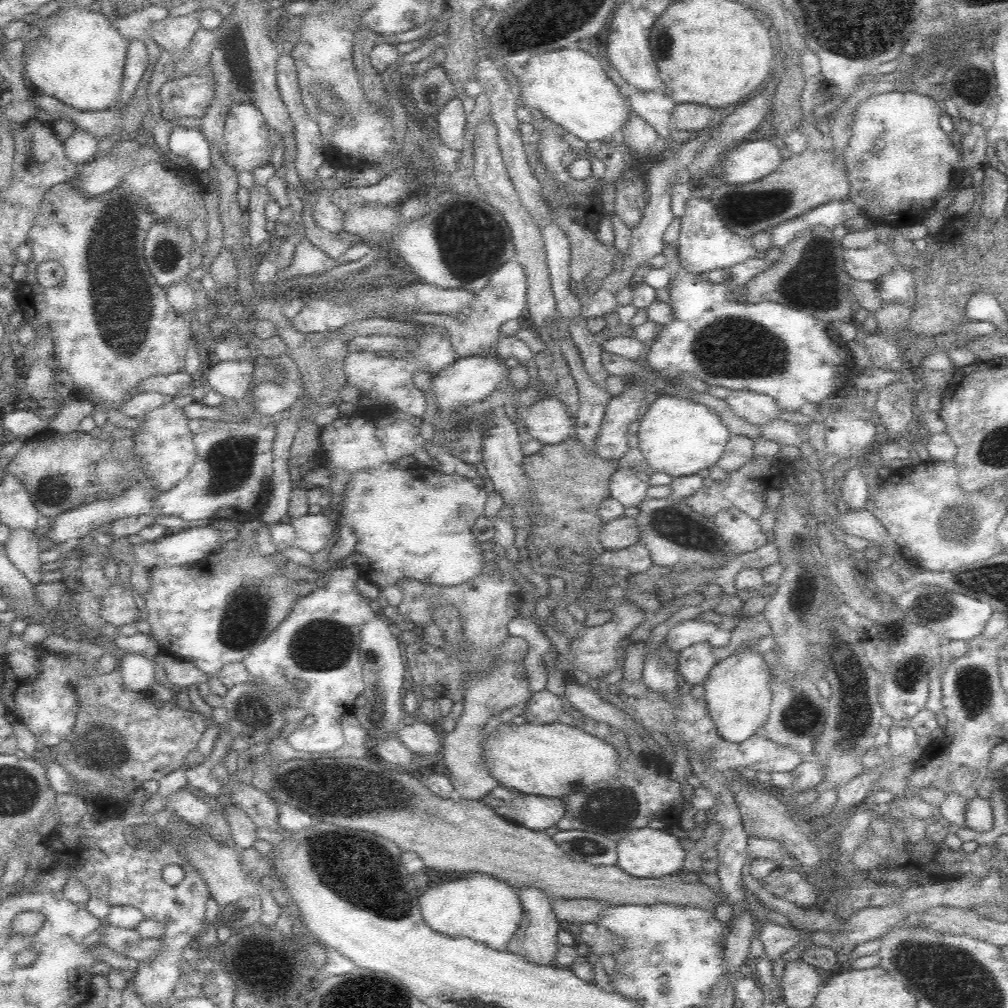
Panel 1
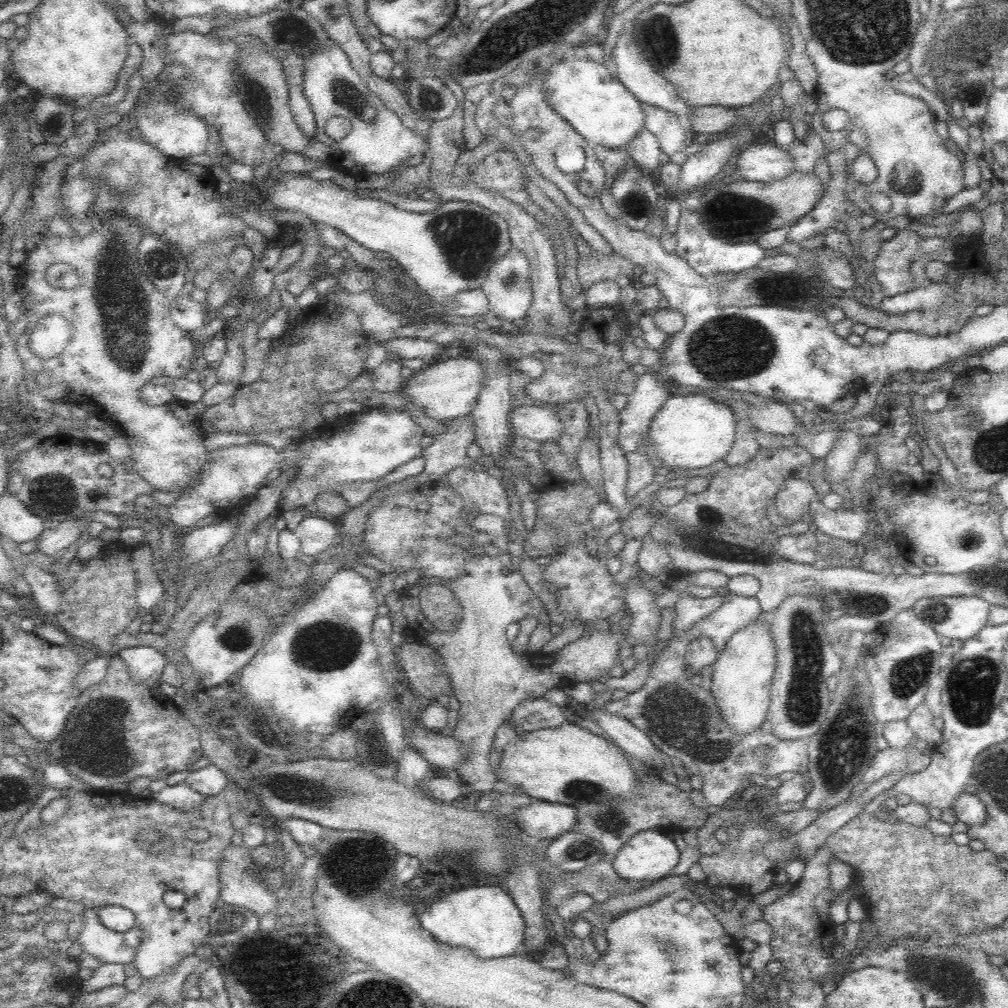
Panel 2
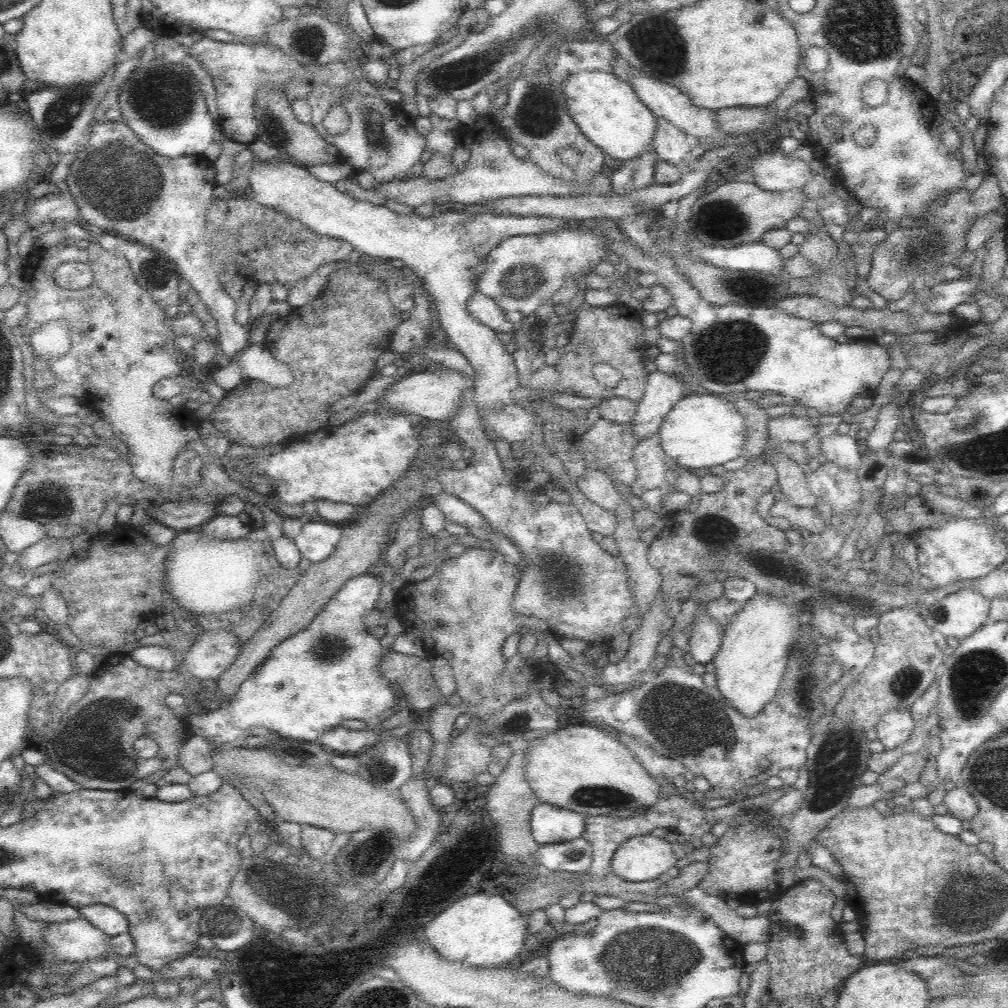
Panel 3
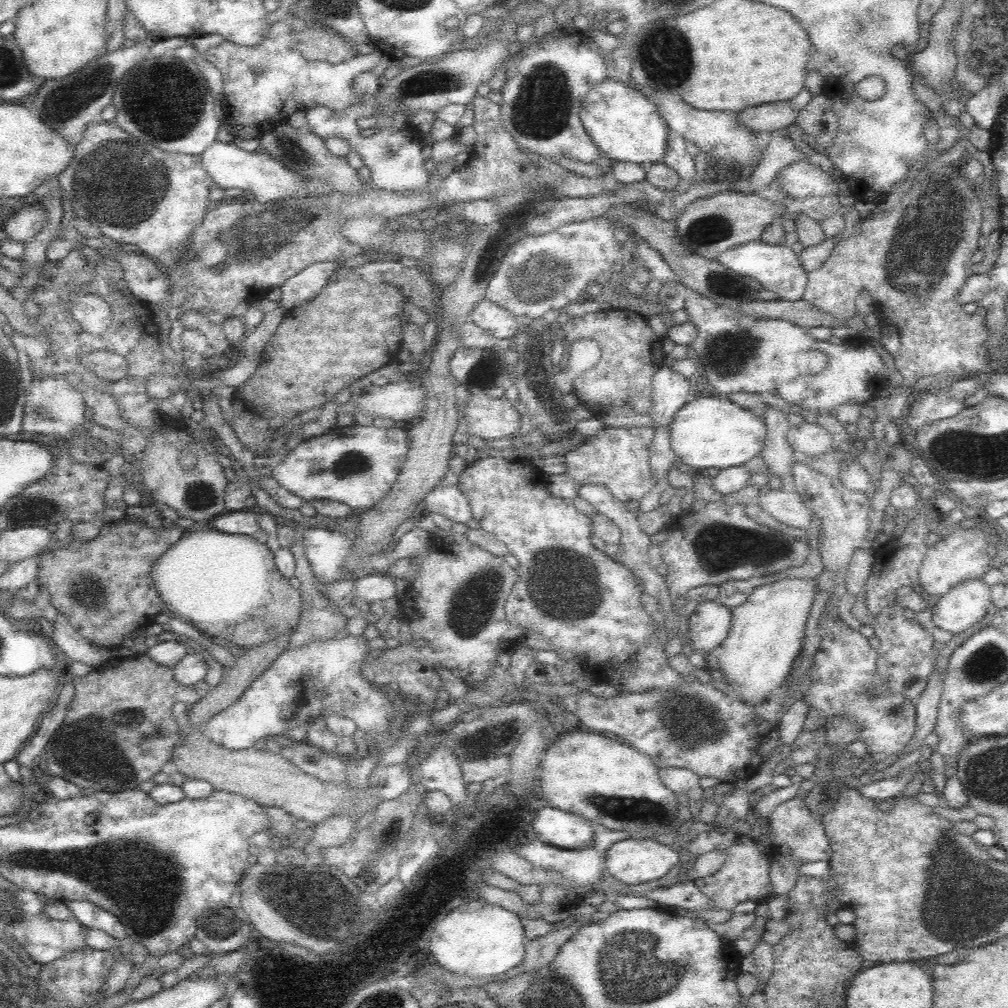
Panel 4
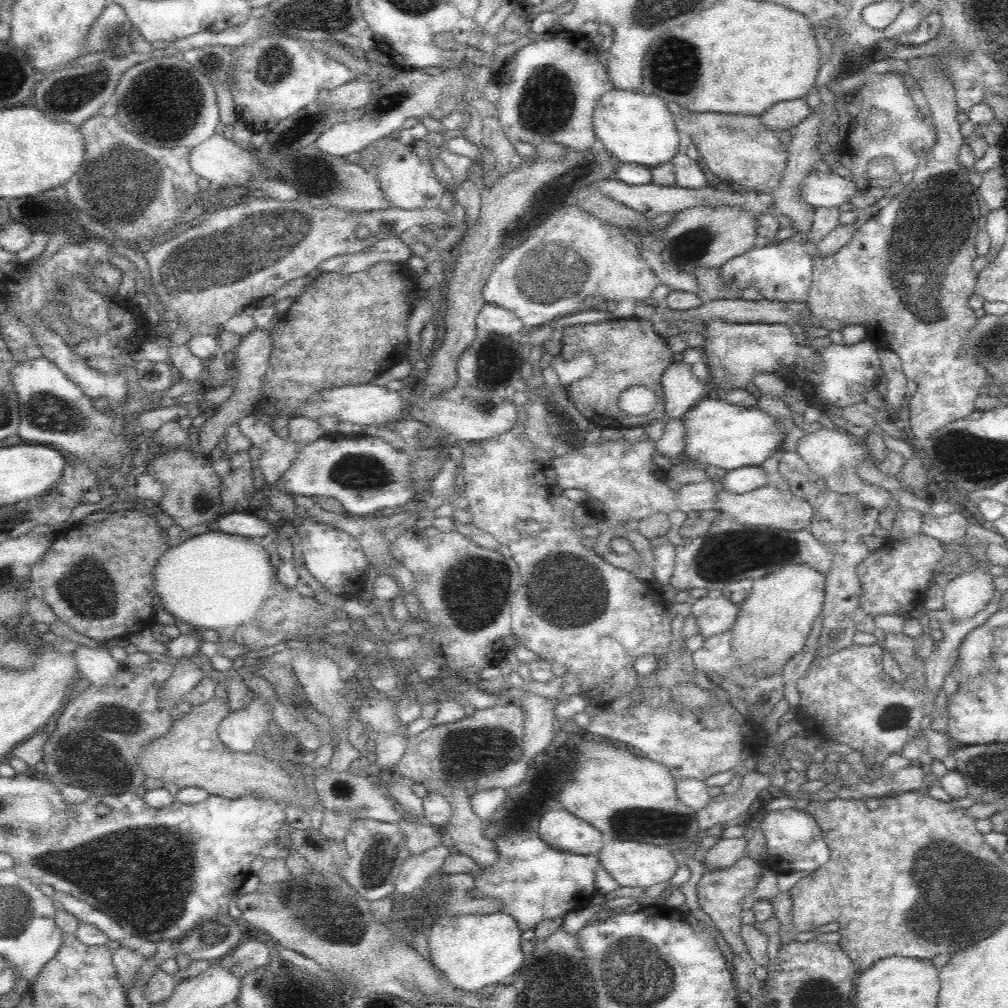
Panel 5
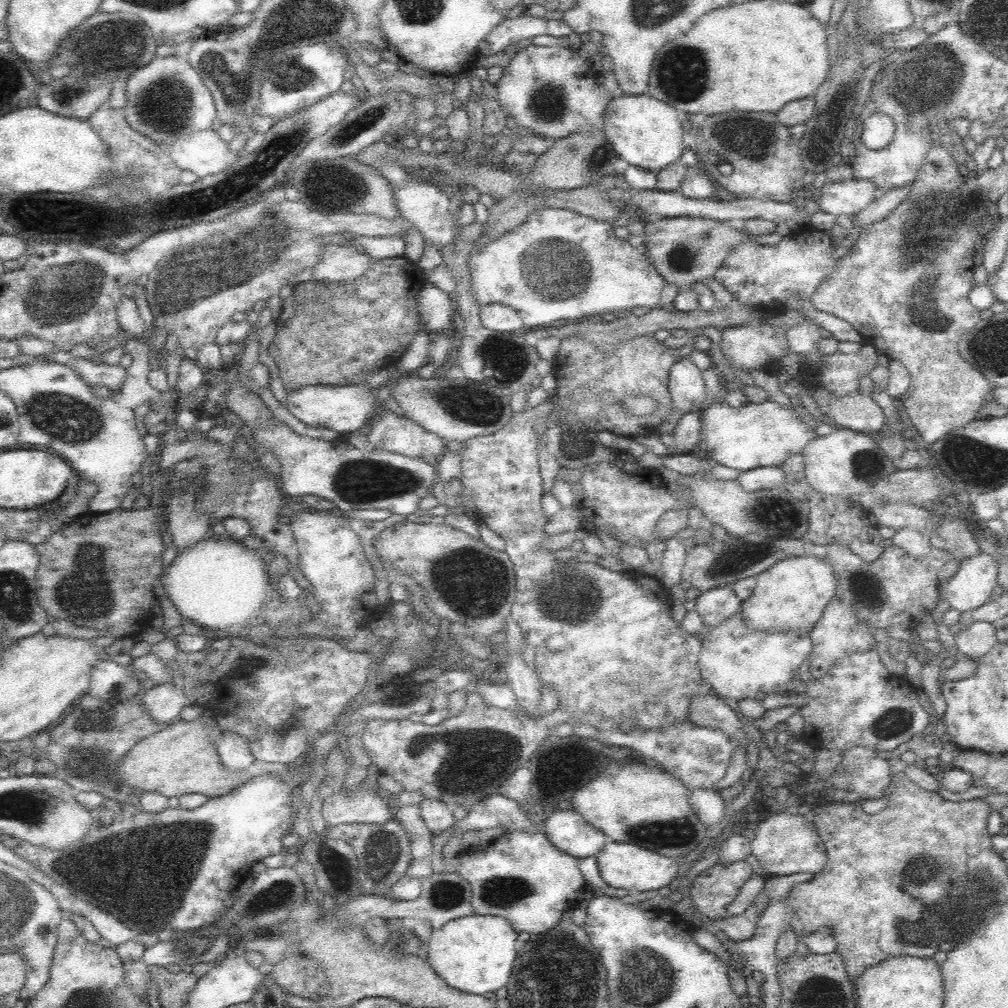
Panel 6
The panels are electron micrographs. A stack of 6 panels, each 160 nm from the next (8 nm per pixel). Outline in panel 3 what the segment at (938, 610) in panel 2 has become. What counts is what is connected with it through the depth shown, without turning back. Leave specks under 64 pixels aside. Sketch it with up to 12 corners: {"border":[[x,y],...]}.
{"border":[[963,587],[926,624],[960,641],[988,622],[991,601]]}

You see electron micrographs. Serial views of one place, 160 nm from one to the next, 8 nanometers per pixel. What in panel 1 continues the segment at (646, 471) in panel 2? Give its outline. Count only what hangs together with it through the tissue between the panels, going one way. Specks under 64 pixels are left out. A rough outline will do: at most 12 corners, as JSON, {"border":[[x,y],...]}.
{"border":[[632,465],[611,476],[610,497],[625,508],[646,498],[648,476]]}

